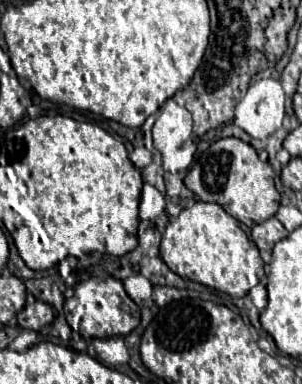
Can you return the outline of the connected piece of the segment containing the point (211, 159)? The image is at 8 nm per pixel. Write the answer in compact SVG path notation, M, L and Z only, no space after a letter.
M225 137L215 141L205 153L197 157L185 175L185 183L187 189L191 189L201 201L219 203L231 217L247 227L253 227L273 217L279 209L279 193L275 189L273 177L273 167L261 161L249 143L237 137Z

